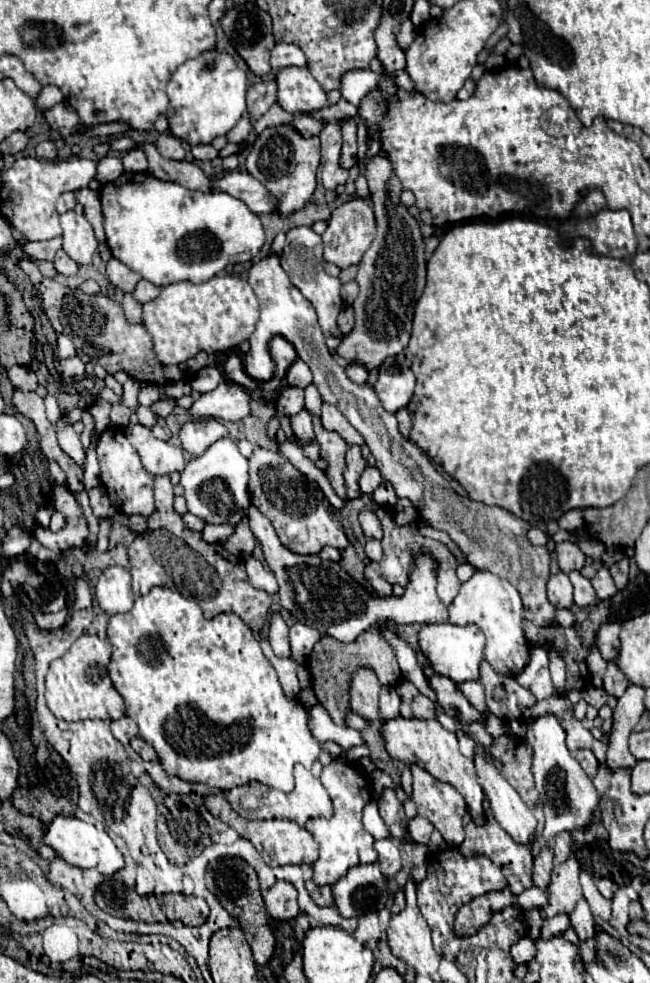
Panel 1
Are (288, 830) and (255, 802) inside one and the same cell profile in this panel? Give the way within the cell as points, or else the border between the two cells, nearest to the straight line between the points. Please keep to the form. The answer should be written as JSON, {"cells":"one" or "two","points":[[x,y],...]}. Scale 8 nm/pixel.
{"cells":"two","points":[[224,793],[232,809],[238,815],[244,817],[244,819],[290,820],[305,828]]}

